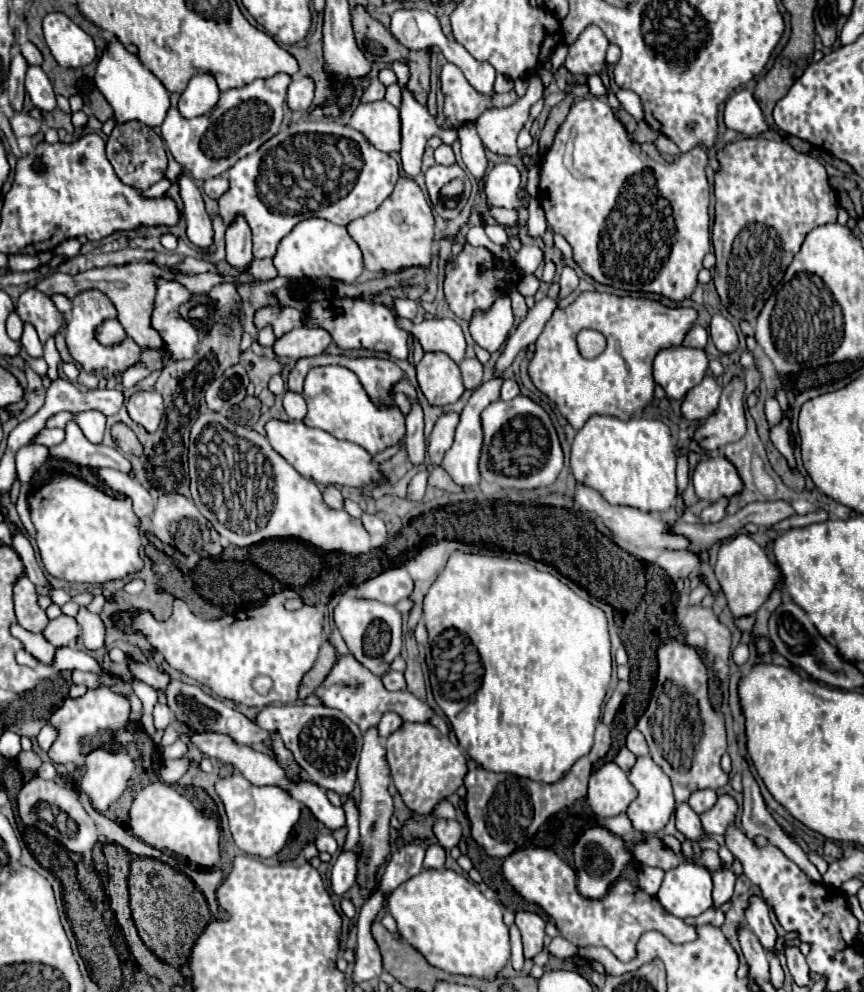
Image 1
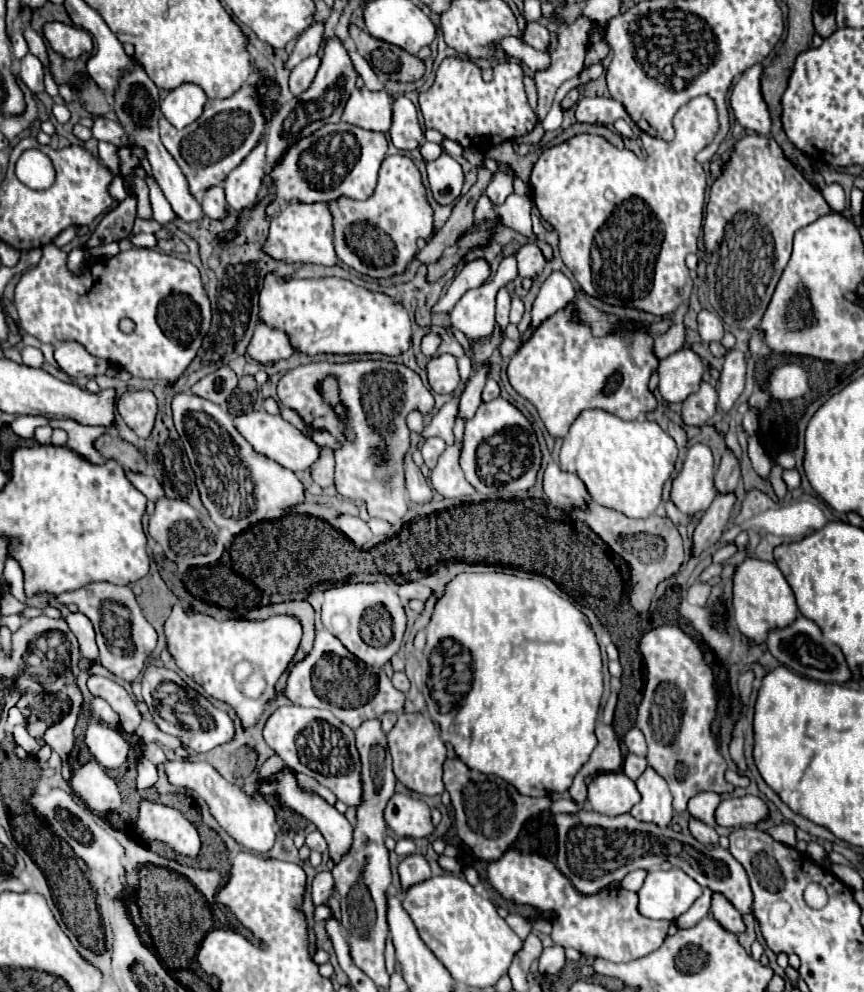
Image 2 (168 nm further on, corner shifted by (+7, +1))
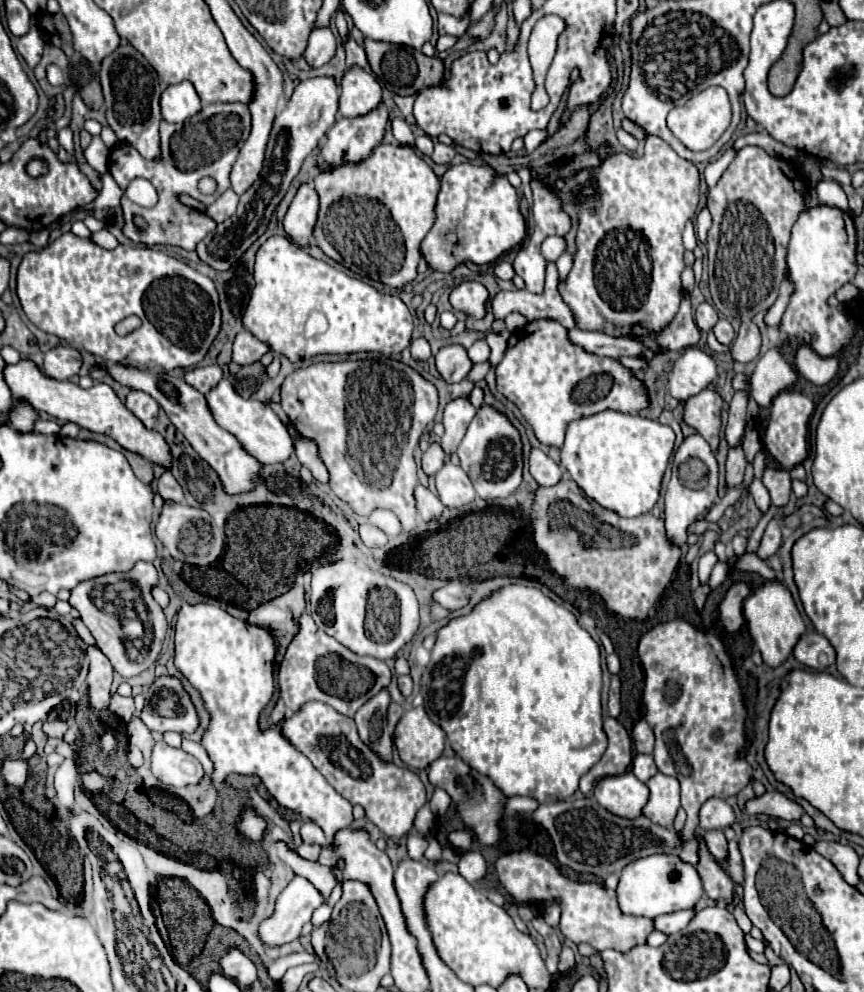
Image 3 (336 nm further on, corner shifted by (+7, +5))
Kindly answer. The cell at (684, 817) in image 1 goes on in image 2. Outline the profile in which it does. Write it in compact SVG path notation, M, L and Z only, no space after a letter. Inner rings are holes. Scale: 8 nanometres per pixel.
M690 819L690 833L704 845L718 845L718 833L714 831L714 827L698 819Z

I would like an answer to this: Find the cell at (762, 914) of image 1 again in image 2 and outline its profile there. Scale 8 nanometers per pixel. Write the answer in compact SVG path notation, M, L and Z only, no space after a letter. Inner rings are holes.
M580 809L578 813L554 815L554 823L558 829L558 869L572 881L572 885L584 893L592 895L600 889L622 881L624 875L636 869L656 869L664 861L670 861L674 867L688 873L702 887L718 891L734 903L734 907L742 913L750 913L752 907L752 889L746 877L744 867L730 855L728 849L708 849L698 843L692 835L676 833L670 827L662 829L652 823L644 823L630 813L608 817L596 813L592 809Z

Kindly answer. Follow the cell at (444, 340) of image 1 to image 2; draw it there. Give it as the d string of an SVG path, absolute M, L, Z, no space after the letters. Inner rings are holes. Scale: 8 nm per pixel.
M428 333L428 335L422 339L422 353L424 353L426 357L432 357L432 355L436 353L438 345L440 345L440 337L434 335L434 333Z

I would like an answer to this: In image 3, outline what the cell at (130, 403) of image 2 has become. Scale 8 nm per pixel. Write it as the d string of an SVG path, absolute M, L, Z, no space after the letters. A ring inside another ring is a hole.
M130 391L126 395L126 407L144 423L144 427L148 429L154 429L154 423L156 423L156 417L158 417L158 403L146 395L144 391Z

